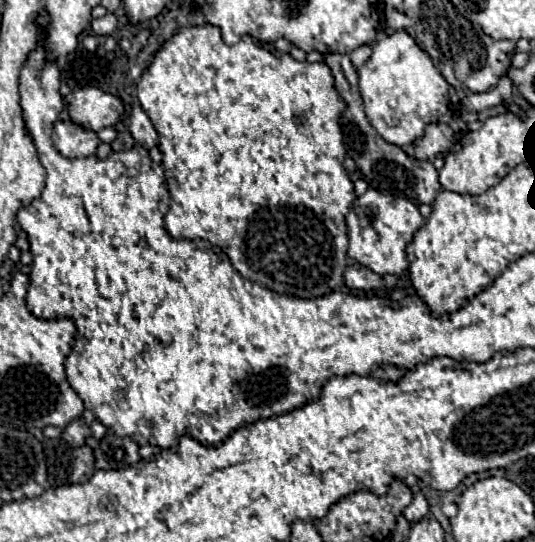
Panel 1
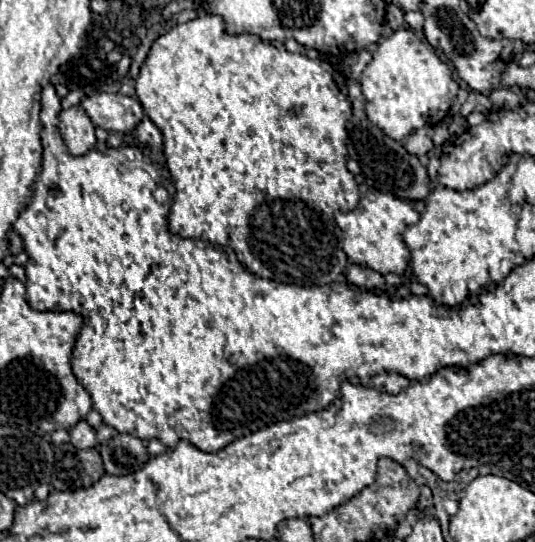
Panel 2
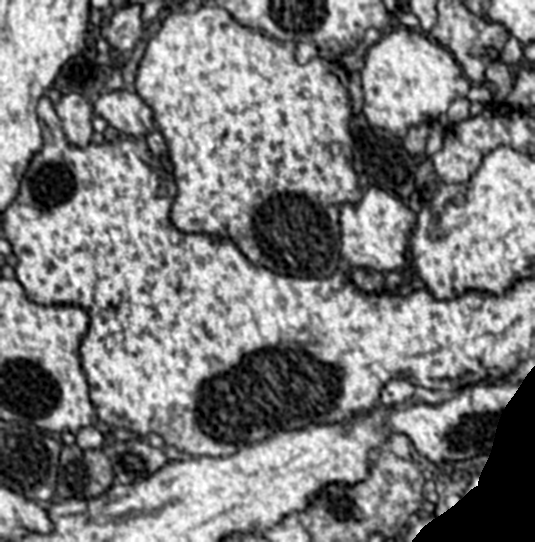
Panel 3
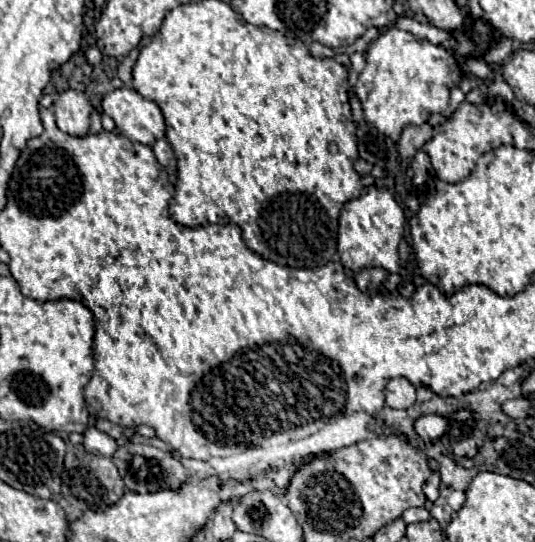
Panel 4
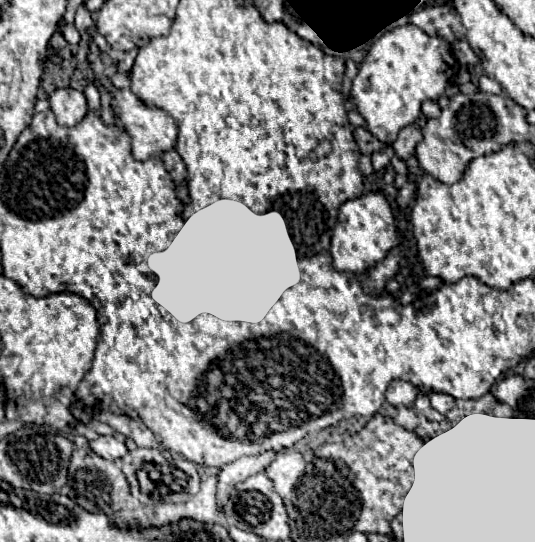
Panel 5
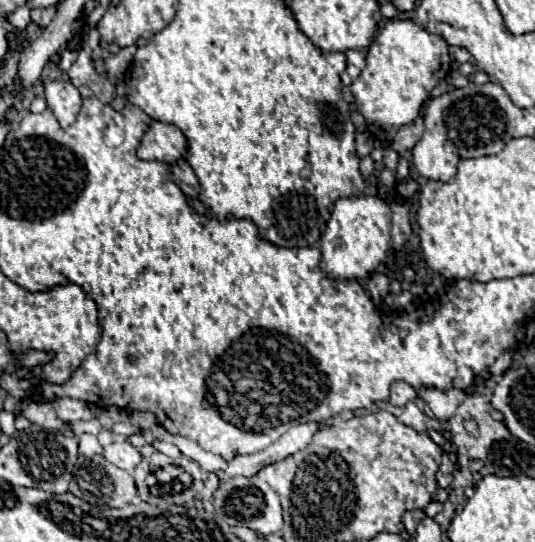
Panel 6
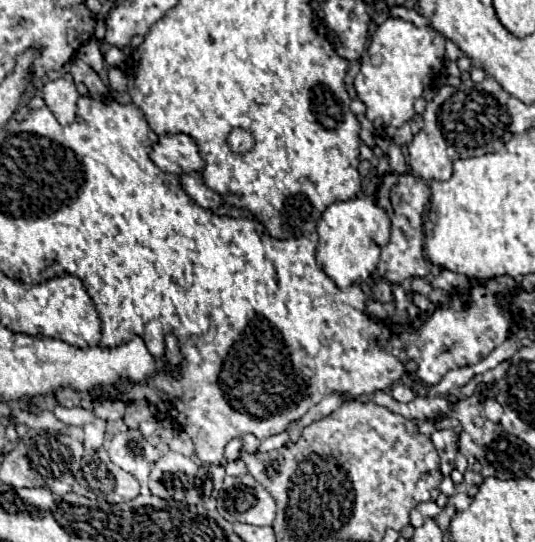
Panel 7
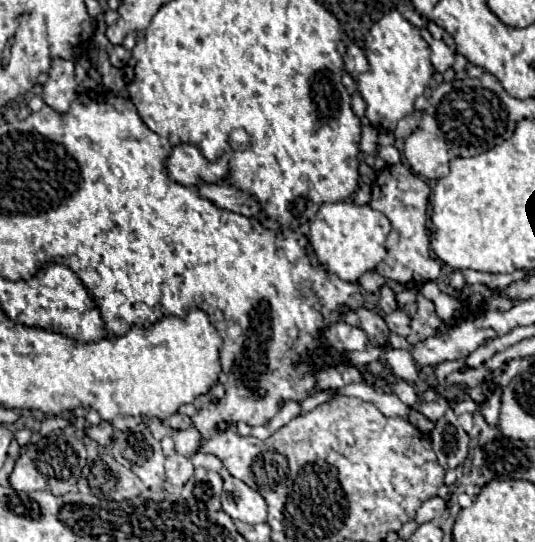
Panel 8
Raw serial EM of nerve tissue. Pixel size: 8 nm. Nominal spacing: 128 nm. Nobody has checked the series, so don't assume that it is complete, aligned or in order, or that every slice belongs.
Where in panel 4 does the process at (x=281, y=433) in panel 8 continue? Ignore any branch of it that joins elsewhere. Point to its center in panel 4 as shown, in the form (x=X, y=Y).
(x=341, y=496)

